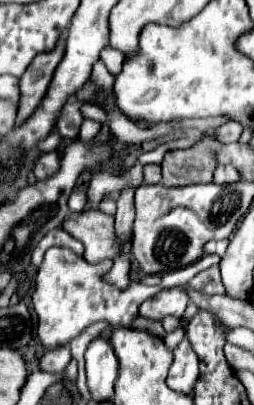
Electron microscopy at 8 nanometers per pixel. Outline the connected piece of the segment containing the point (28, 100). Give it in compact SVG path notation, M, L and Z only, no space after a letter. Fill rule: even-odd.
M60 38L54 50L42 52L26 68L26 74L20 78L20 108L16 116L16 126L26 122L26 118L40 106L48 84L52 82L52 74L64 56L64 46L64 38Z

